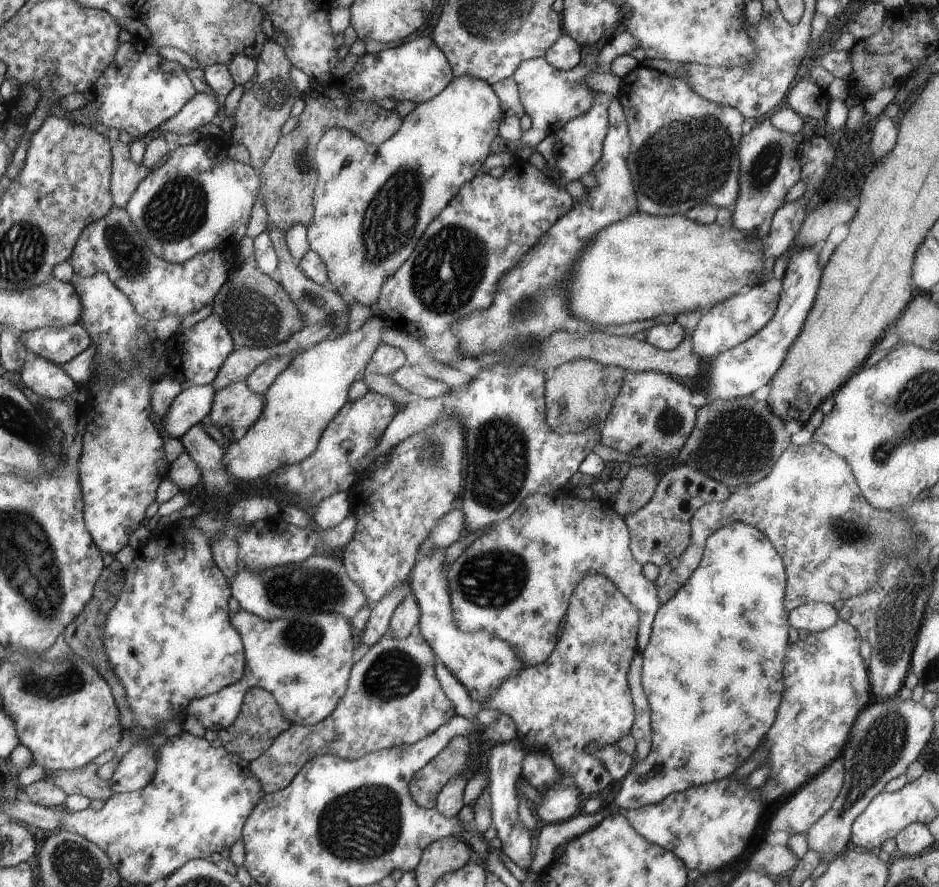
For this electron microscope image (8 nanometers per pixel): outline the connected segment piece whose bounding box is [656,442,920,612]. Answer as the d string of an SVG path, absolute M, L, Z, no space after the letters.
M810 442L805 445L790 444L786 451L779 456L776 464L772 467L772 470L762 480L750 484L741 484L735 493L732 493L724 502L713 502L705 504L695 512L694 518L691 520L691 544L682 555L677 556L670 562L660 566L659 576L656 578L658 596L661 606L665 602L668 602L680 589L684 588L687 580L691 578L692 572L699 567L702 560L704 551L706 550L706 544L708 538L714 535L716 531L719 531L726 524L740 521L744 524L754 526L754 528L760 529L760 532L765 533L770 538L771 543L775 545L779 555L783 557L783 564L787 568L787 598L784 602L785 608L790 612L794 608L798 608L801 604L808 602L823 602L826 604L836 604L838 600L847 601L849 598L861 595L863 592L871 587L871 584L878 578L879 568L884 559L891 559L892 557L898 558L900 555L906 555L909 550L915 545L917 539L918 529L912 525L908 525L907 521L901 514L897 513L897 510L881 511L875 509L865 498L857 483L856 477L853 475L852 467L848 464L846 459L838 456L833 450L830 450L825 444Z

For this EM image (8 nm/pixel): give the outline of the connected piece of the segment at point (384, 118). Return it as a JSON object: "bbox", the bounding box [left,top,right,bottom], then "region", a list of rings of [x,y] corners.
{"bbox":[260,85,403,231],"region":[[[312,85],[310,91],[302,95],[305,102],[298,124],[280,139],[276,152],[260,169],[264,196],[264,206],[268,214],[268,226],[290,231],[296,225],[307,227],[315,218],[315,188],[318,186],[319,173],[316,170],[316,149],[324,133],[331,128],[348,129],[368,144],[378,146],[386,142],[403,124],[403,117],[397,111],[389,111],[378,103],[357,101],[350,98],[336,85],[331,87]]]}

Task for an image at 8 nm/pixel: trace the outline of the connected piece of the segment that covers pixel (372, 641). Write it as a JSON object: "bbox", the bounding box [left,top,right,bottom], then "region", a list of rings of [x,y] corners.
{"bbox":[360,582,410,646],"region":[[[409,582],[386,595],[379,603],[372,605],[371,615],[366,628],[360,633],[360,640],[366,646],[375,645],[382,637],[388,635],[389,623],[396,607],[410,592]]]}

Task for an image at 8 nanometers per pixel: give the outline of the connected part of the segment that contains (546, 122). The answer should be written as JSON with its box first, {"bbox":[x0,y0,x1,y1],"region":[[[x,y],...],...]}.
{"bbox":[491,57,595,156],"region":[[[545,57],[528,59],[520,64],[511,78],[518,85],[520,101],[524,112],[532,119],[532,128],[523,132],[522,138],[518,142],[509,142],[502,137],[496,138],[491,146],[492,153],[503,151],[508,156],[515,156],[515,152],[518,152],[524,145],[535,147],[548,135],[553,135],[558,129],[561,129],[568,121],[586,114],[593,104],[595,91],[586,85],[584,78],[592,72],[593,70],[588,65],[582,63],[578,63],[570,70],[558,70]]]}

